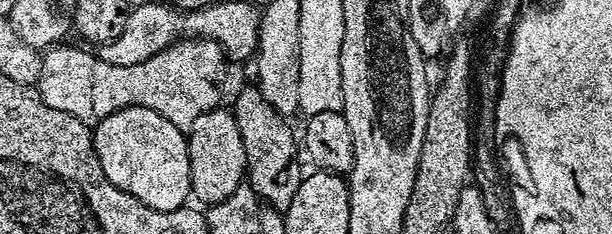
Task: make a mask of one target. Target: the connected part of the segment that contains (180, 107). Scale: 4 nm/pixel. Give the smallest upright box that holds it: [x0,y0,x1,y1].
[36,36,227,131]

